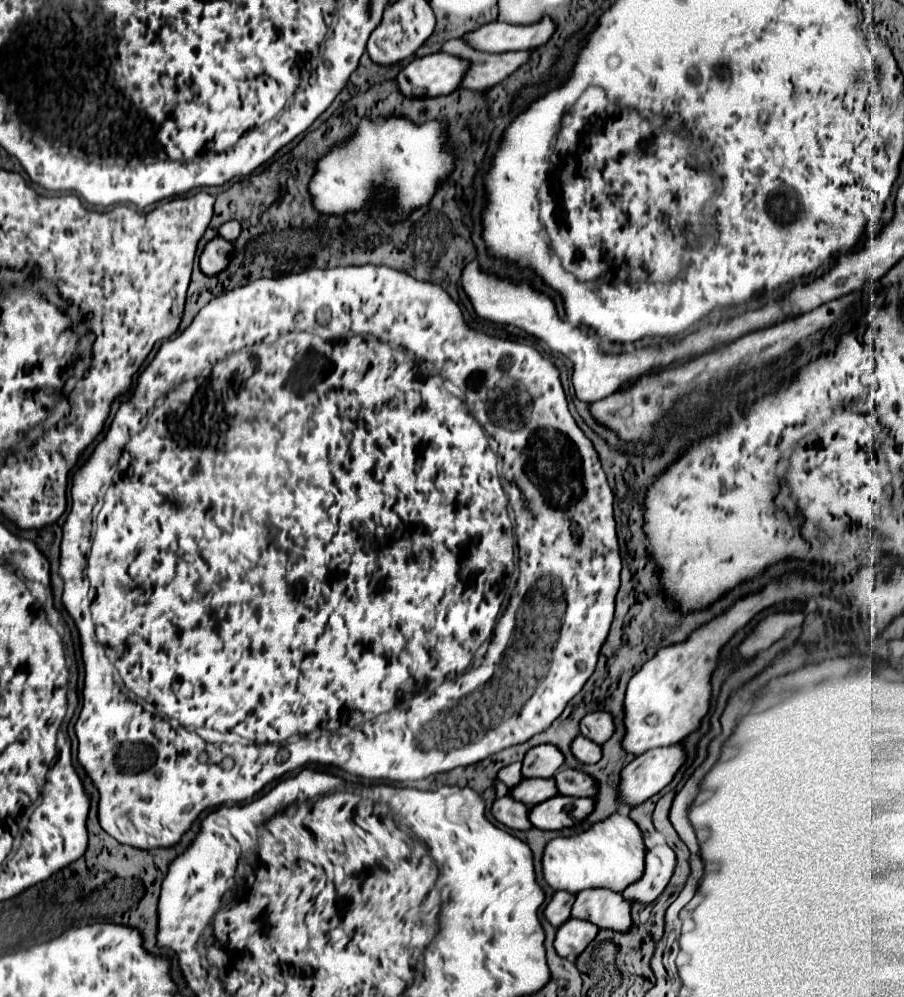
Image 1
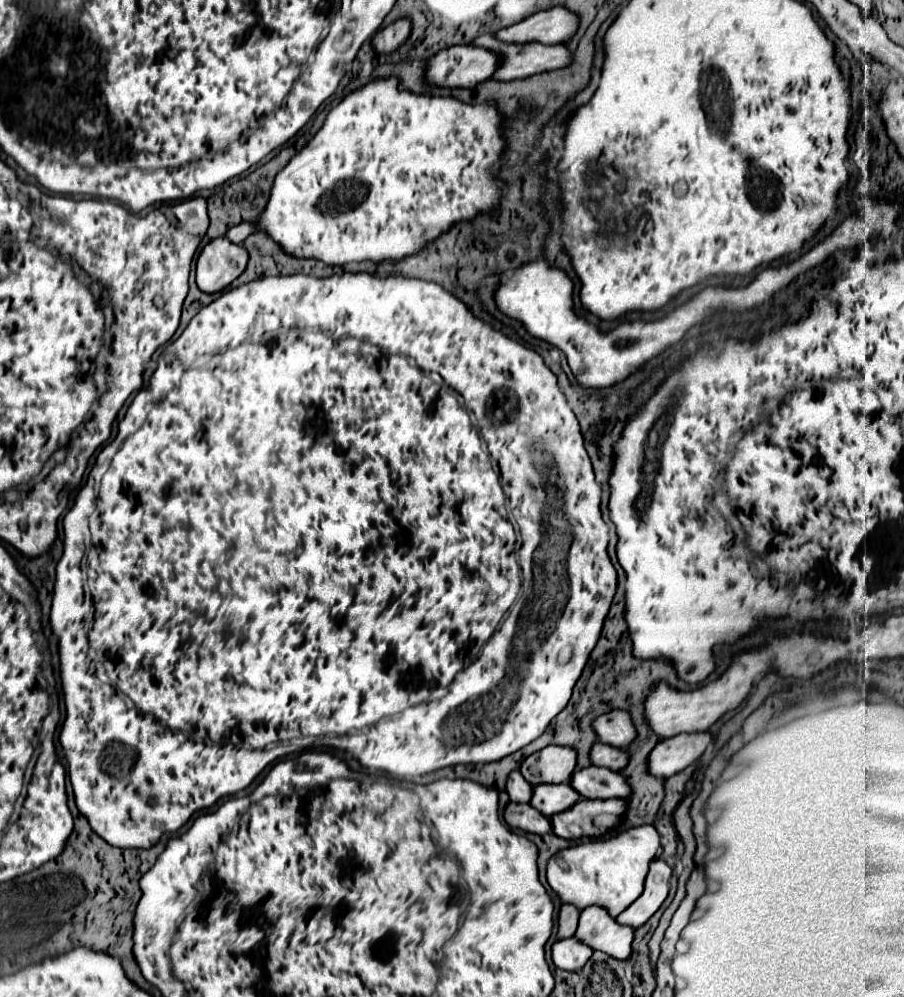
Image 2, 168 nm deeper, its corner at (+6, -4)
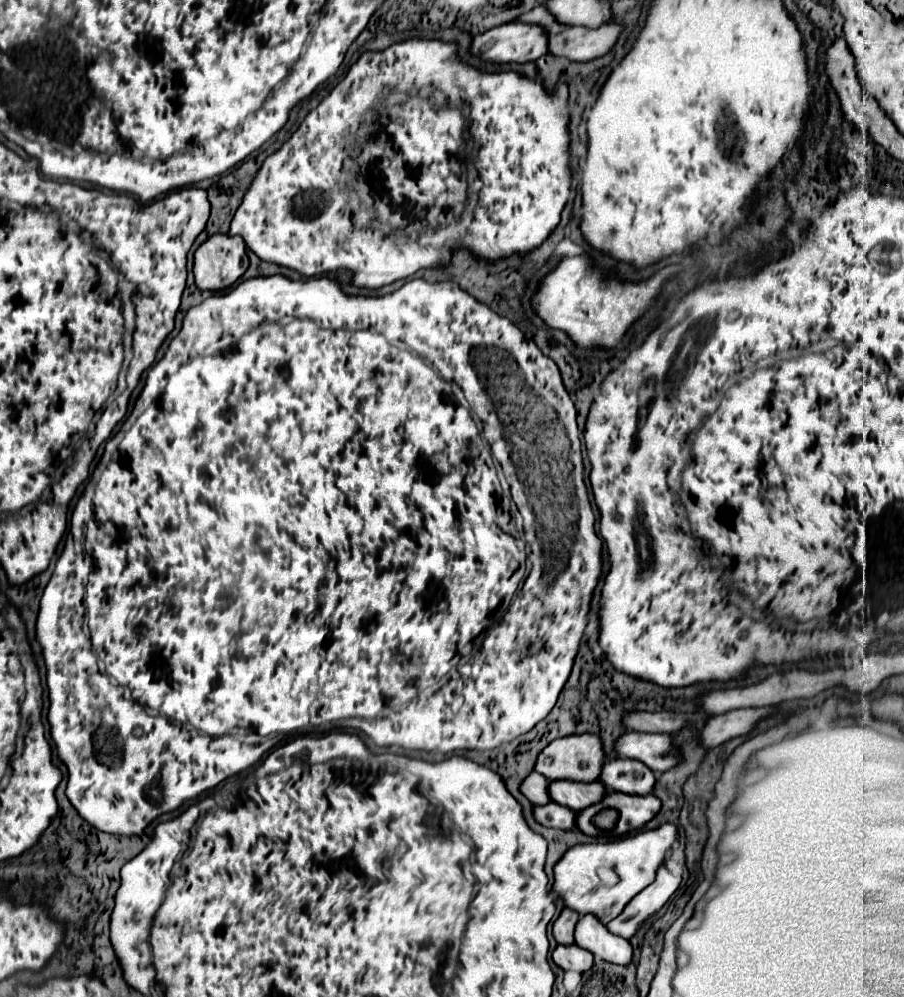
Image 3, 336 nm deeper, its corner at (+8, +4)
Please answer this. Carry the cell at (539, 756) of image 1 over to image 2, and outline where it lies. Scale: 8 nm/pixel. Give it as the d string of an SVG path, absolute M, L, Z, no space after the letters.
M547 746L539 752L527 756L521 764L521 774L529 784L561 784L569 782L575 770L577 754L567 746Z

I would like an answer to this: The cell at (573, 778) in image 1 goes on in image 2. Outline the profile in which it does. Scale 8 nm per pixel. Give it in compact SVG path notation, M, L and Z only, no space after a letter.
M589 766L573 772L569 786L581 796L589 800L609 800L609 798L627 798L629 786L619 772Z

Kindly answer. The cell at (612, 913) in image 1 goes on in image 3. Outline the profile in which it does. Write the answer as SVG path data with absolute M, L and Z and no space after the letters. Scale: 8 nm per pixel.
M581 916L575 930L575 944L589 950L595 958L607 960L611 964L627 966L631 962L631 944L621 936L615 936L607 930L607 926L599 924L595 916Z

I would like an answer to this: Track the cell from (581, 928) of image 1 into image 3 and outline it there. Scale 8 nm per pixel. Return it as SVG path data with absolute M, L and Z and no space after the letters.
M577 944L557 946L555 952L553 952L553 962L563 970L587 972L593 966L593 956L591 956L591 952L579 948Z

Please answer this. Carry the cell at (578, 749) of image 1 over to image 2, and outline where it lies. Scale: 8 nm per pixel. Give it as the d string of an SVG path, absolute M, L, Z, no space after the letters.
M595 742L591 746L589 758L591 758L593 766L603 766L603 768L609 768L609 770L615 770L615 772L625 768L625 764L629 760L625 750L619 750L619 748L613 748L613 746L605 746L603 742Z

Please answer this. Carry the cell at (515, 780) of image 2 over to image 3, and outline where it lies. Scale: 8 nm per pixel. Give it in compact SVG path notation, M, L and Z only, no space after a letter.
M533 772L531 776L527 776L527 780L521 784L521 792L533 802L533 804L549 804L551 796L549 796L549 780L543 778L541 774Z

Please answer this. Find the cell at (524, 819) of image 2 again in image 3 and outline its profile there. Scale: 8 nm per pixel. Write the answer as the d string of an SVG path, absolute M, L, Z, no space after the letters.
M547 804L547 806L535 806L535 818L539 824L547 828L559 828L559 830L577 830L577 812L561 806L561 804Z

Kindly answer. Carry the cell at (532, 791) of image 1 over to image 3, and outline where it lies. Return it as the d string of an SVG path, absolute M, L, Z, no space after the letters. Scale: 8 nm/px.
M557 780L549 784L549 794L553 802L567 806L575 812L585 810L591 804L597 804L607 794L607 788L601 782L573 782L573 780Z

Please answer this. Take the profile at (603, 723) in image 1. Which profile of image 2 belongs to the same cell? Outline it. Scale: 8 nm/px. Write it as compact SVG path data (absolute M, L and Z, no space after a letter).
M611 710L607 714L597 716L591 722L591 728L599 742L615 748L623 748L635 738L635 728L631 724L629 712L625 710Z

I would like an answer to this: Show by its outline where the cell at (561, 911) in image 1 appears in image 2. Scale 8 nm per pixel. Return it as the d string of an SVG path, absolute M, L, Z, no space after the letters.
M563 904L557 918L557 938L569 938L577 930L579 910L573 904Z

